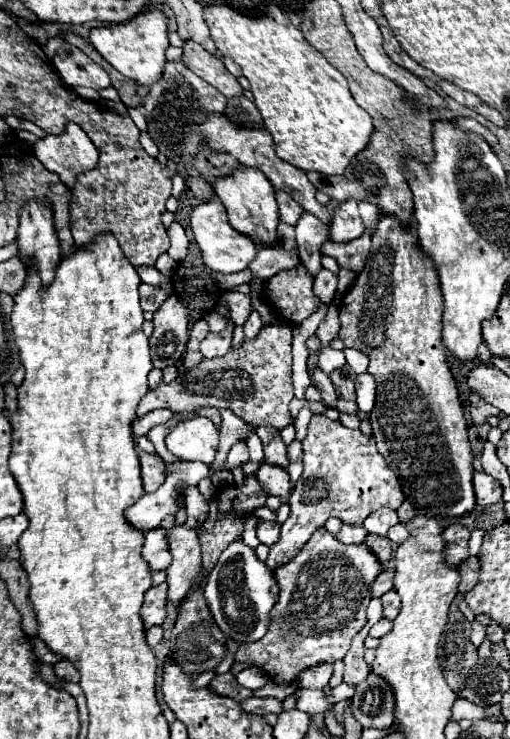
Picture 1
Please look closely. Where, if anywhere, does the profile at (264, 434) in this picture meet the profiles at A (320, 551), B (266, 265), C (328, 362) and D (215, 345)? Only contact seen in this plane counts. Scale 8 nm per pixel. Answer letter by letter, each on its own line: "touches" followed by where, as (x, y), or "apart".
A: apart
B: apart
C: apart
D: apart

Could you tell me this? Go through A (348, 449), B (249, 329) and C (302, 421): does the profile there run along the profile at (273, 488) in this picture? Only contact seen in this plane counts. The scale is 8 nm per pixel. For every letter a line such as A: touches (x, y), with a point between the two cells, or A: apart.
A: touches (289, 492)
B: apart
C: apart

